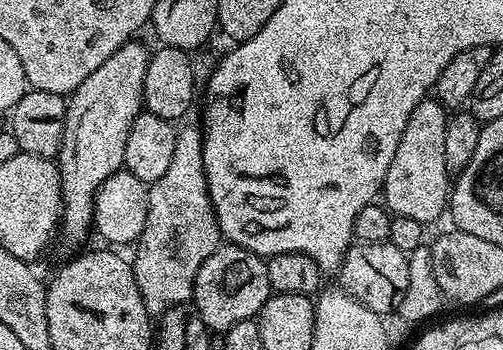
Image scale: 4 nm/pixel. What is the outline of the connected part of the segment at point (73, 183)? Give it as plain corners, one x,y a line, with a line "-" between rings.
138,41
125,43
96,73
84,77
76,90
68,96
64,137
56,156
62,178
62,209
60,231
82,239
94,221
94,194
112,177
123,170
124,145
132,121
143,110
144,77
148,73
151,52

